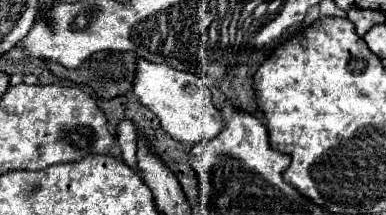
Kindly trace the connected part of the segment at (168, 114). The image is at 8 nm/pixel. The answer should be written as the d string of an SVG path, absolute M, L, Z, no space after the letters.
M138 59L134 93L140 97L140 103L146 105L162 123L164 131L176 141L194 145L198 141L210 141L222 129L222 117L216 105L210 99L210 89L204 79L172 69L170 65L156 65L144 59Z

